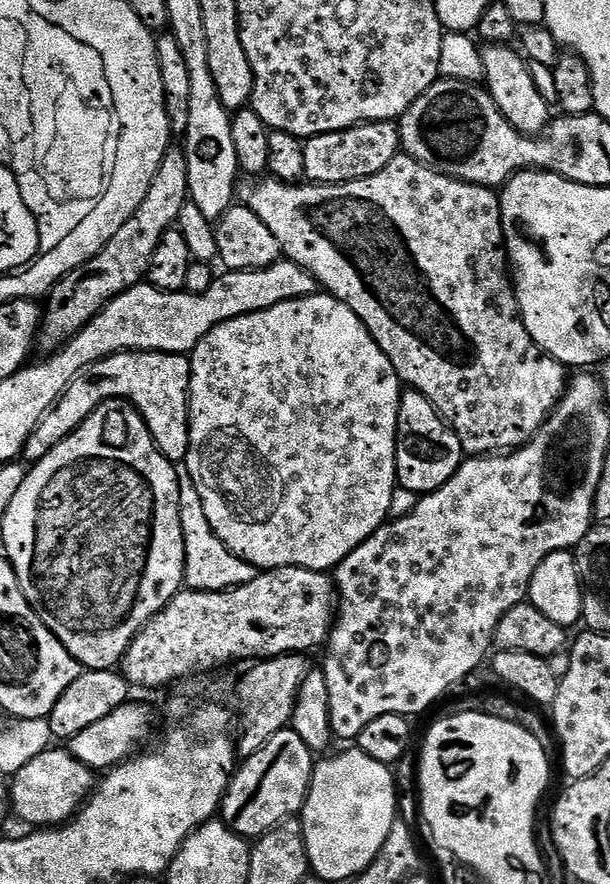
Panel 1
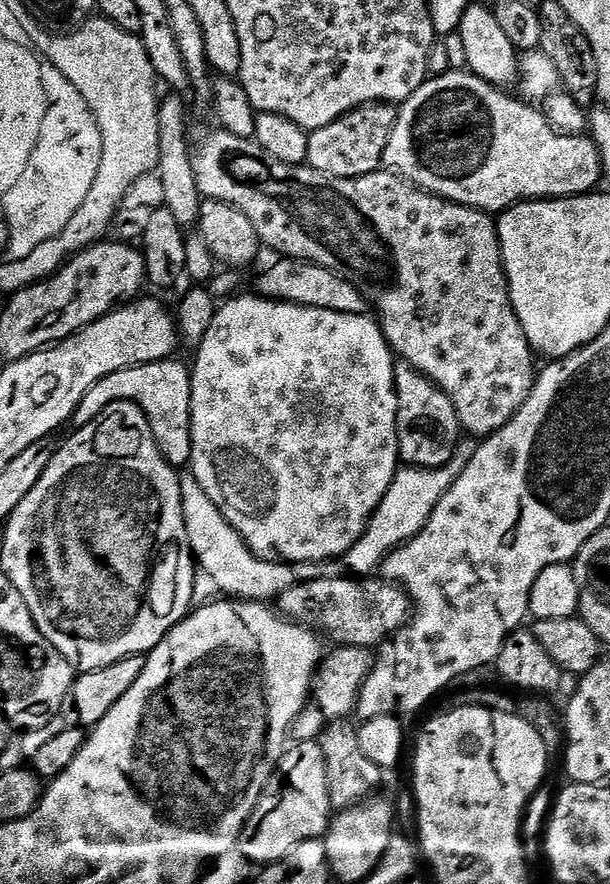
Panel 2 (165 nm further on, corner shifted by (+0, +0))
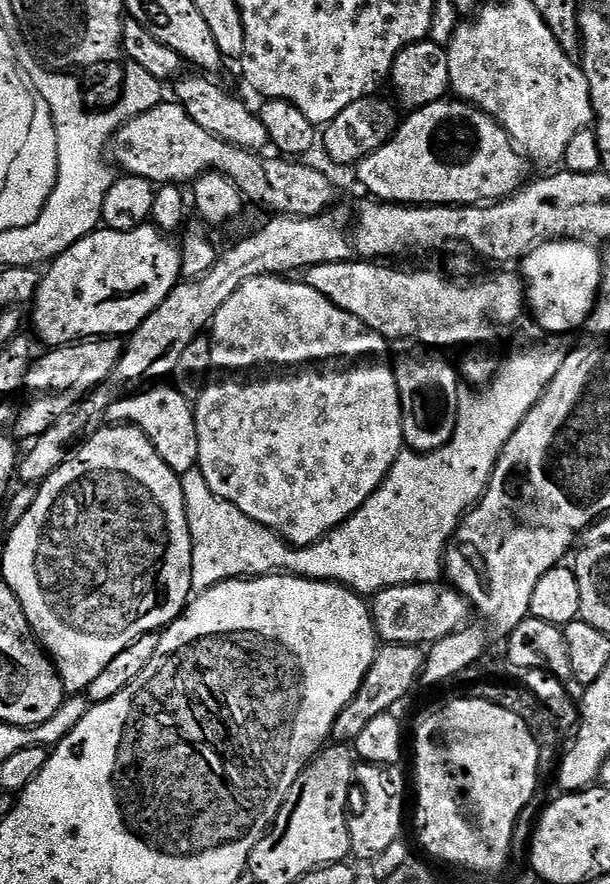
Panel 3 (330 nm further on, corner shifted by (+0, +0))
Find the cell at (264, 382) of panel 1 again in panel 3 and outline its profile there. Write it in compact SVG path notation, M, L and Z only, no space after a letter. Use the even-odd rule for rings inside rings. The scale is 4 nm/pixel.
M283 275L255 276L250 282L242 282L234 294L218 310L210 325L212 337L212 375L202 394L194 401L196 429L198 430L199 470L206 478L206 486L226 502L238 506L242 514L254 518L262 526L274 530L289 544L305 548L307 544L317 544L330 530L337 528L370 499L388 476L388 471L400 456L405 447L404 431L400 421L400 399L398 386L392 373L390 344L384 337L367 328L358 318L346 314L330 298L318 294L306 282L300 284L296 278L285 278Z

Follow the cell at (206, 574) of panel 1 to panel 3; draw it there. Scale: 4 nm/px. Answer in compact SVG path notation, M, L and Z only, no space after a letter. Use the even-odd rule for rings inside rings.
M564 334L539 335L518 345L505 358L504 364L502 360L492 383L483 390L461 391L460 405L456 411L456 429L450 443L433 452L401 451L379 490L349 520L342 521L317 544L307 544L305 548L289 544L274 530L242 514L238 506L218 498L218 494L214 494L214 490L206 486L206 478L202 478L199 467L183 473L180 476L180 485L192 539L193 593L206 592L228 580L284 573L302 576L306 580L326 580L333 584L343 584L345 588L351 588L365 598L371 598L390 586L437 583L445 571L444 553L448 550L448 541L464 519L464 513L482 498L492 471L496 469L498 458L506 442L510 442L510 434L518 430L522 418L526 418L528 411L542 398L554 374L558 374L558 370L562 370L562 362L566 362L570 351L569 337Z

